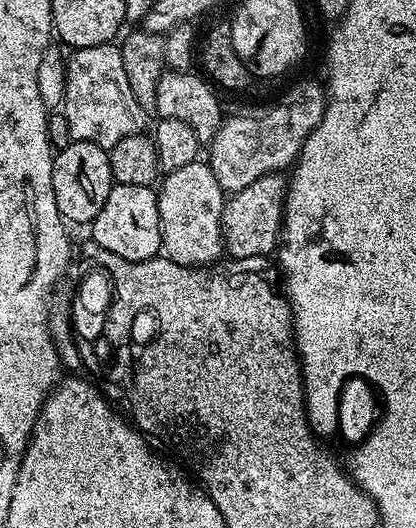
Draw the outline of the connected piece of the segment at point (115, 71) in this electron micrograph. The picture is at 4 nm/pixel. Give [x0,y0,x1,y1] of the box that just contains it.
[64,45,150,152]

